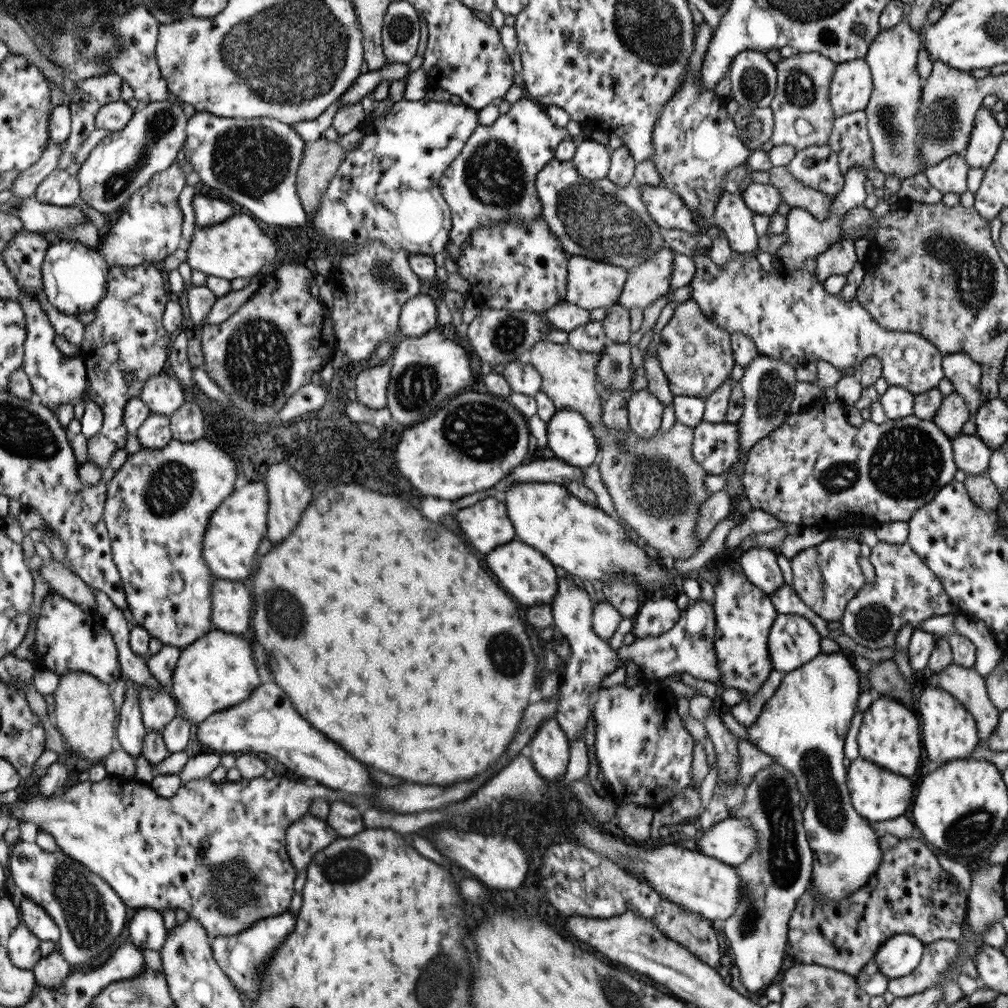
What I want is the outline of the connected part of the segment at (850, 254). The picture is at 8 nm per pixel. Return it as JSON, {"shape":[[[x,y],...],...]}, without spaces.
{"shape":[[[840,239],[831,245],[825,252],[815,257],[815,270],[811,270],[821,282],[826,282],[836,274],[849,274],[853,264],[857,261],[853,242],[849,239]]]}

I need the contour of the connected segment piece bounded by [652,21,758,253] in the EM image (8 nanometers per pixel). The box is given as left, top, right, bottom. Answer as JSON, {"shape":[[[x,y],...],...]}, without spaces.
{"shape":[[[704,21],[694,26],[694,39],[692,51],[688,56],[686,67],[684,68],[683,78],[680,85],[669,97],[669,102],[659,114],[655,126],[653,126],[653,152],[652,160],[655,163],[655,170],[659,173],[663,185],[669,190],[677,193],[685,206],[702,216],[705,226],[718,226],[724,232],[724,237],[729,243],[729,249],[734,253],[753,253],[756,251],[756,241],[758,239],[753,228],[752,218],[754,212],[745,206],[740,195],[730,194],[723,191],[725,184],[724,177],[737,166],[743,165],[750,154],[749,148],[741,144],[737,138],[733,120],[728,118],[725,106],[713,91],[705,89],[698,81],[700,68],[705,56],[713,30]]]}

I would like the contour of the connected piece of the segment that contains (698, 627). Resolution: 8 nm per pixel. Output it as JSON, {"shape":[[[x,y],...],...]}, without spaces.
{"shape":[[[703,598],[689,601],[687,608],[681,611],[679,619],[667,631],[656,637],[635,638],[630,646],[621,646],[615,654],[618,657],[616,668],[633,663],[643,677],[668,681],[675,673],[686,672],[699,680],[711,682],[721,690],[727,688],[717,669],[717,656],[713,647],[714,616],[712,604]]]}

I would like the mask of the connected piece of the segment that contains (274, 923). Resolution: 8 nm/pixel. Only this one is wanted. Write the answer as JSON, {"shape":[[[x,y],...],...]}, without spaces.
{"shape":[[[287,911],[281,915],[256,920],[245,930],[240,930],[231,936],[218,936],[210,939],[214,961],[229,977],[235,988],[245,994],[249,1002],[253,1002],[258,995],[260,972],[266,967],[270,954],[278,944],[292,931],[296,916]]]}

